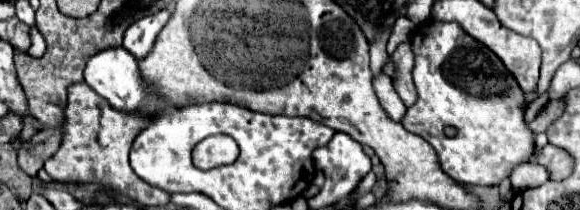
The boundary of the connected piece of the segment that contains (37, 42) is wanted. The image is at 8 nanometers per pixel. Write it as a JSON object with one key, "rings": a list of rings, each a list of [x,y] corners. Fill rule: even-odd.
{"rings":[[[32,25],[32,27],[30,27],[30,31],[32,31],[32,45],[30,45],[28,53],[30,53],[32,57],[42,57],[42,55],[44,55],[44,51],[46,51],[44,37],[42,37],[42,33],[38,31],[38,27],[36,27],[36,25]]]}

